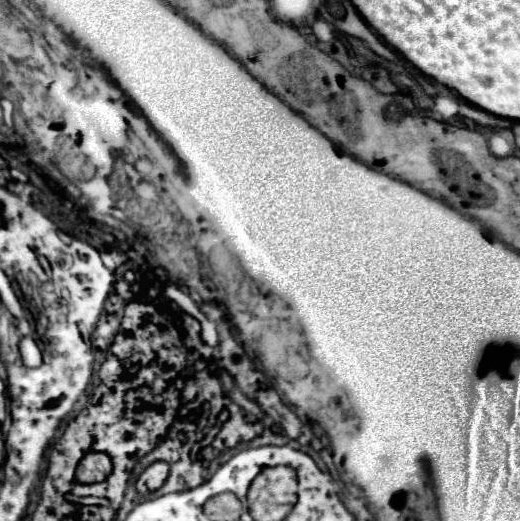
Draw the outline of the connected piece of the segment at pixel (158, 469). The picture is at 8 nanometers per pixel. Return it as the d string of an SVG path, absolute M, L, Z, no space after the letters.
M153 462L139 476L139 480L137 480L137 492L139 494L155 492L157 488L161 488L161 484L165 484L167 476L169 476L169 466L165 462Z

